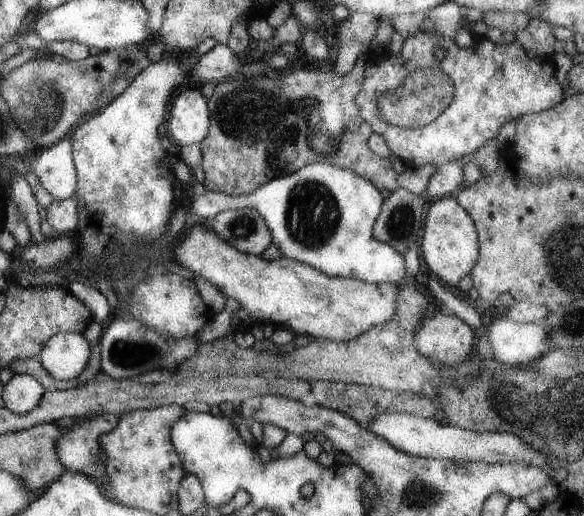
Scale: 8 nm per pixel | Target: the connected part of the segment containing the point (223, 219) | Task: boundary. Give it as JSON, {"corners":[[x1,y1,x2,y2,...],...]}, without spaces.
{"corners":[[256,209,223,210,206,218,205,224,244,254,261,256,272,243,269,228]]}

